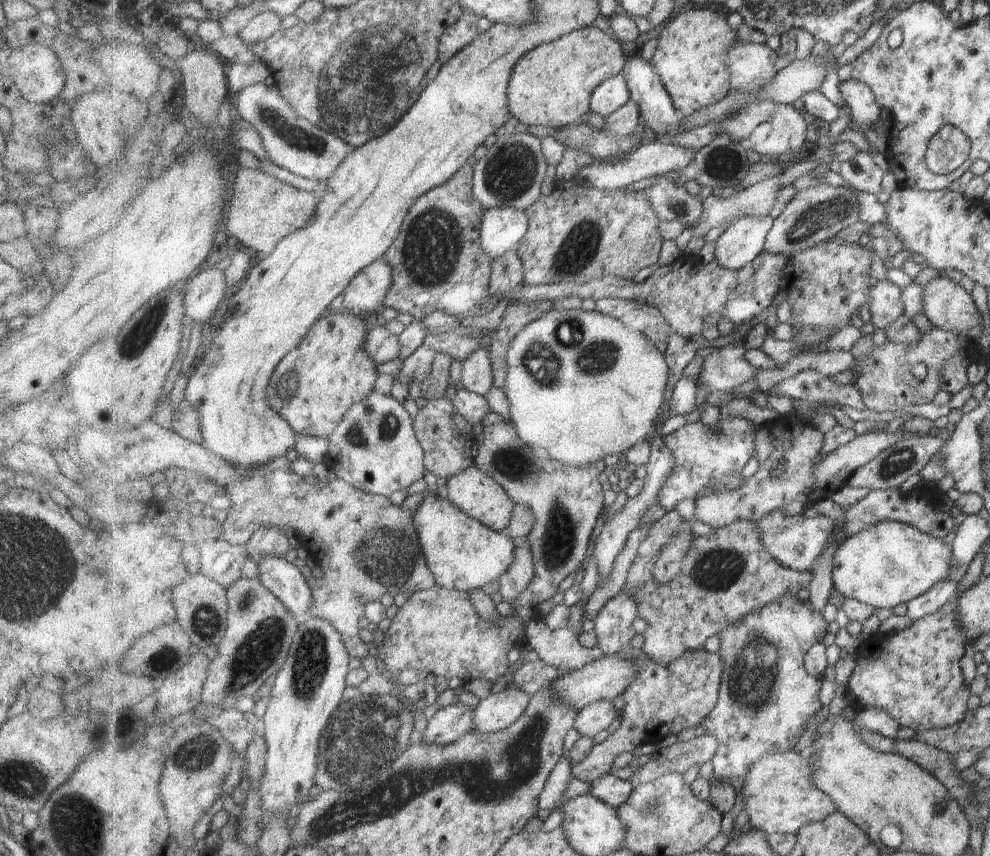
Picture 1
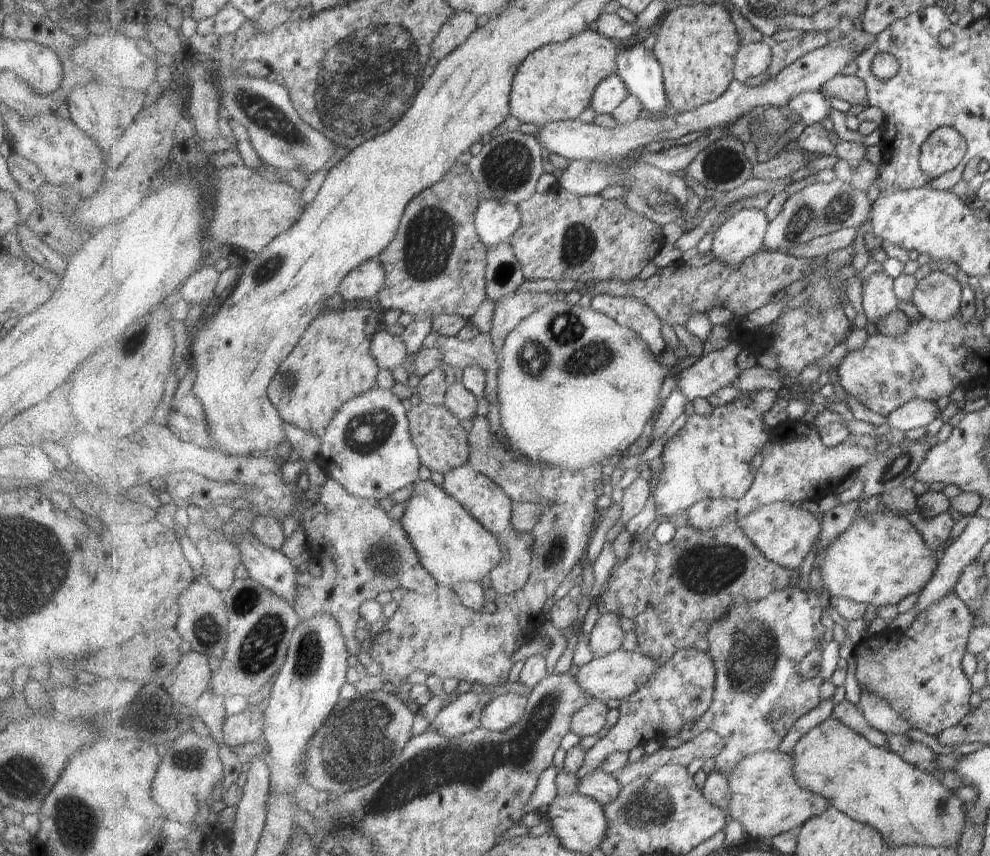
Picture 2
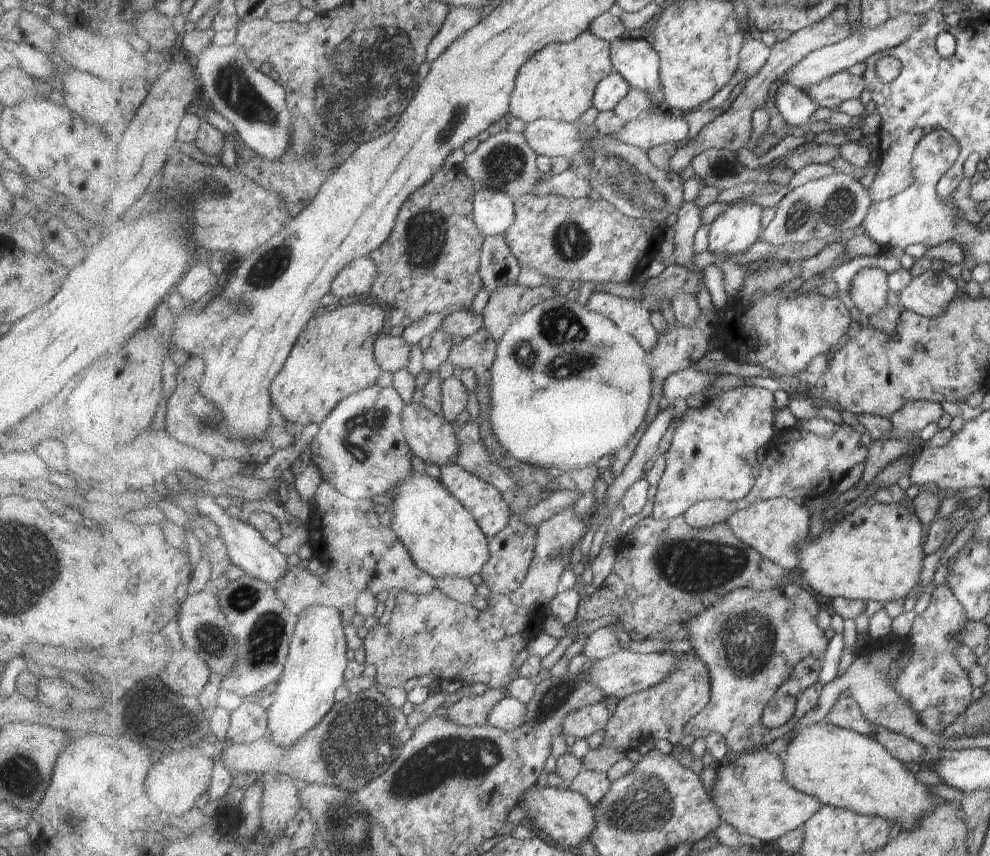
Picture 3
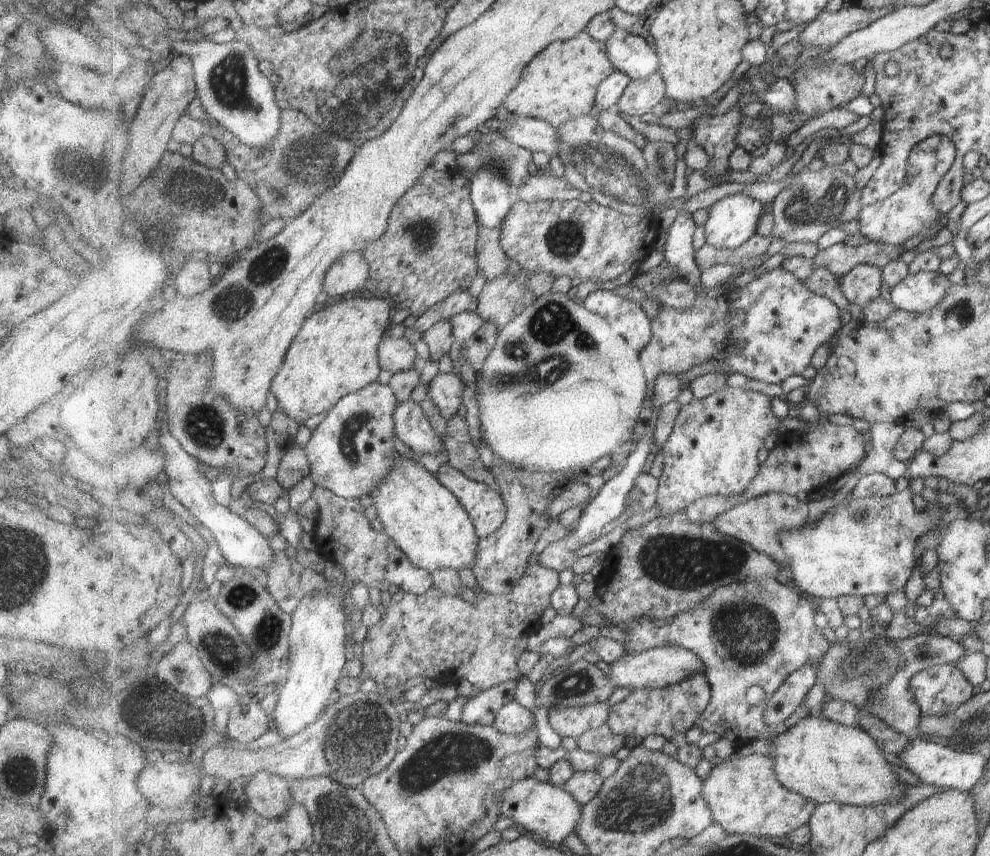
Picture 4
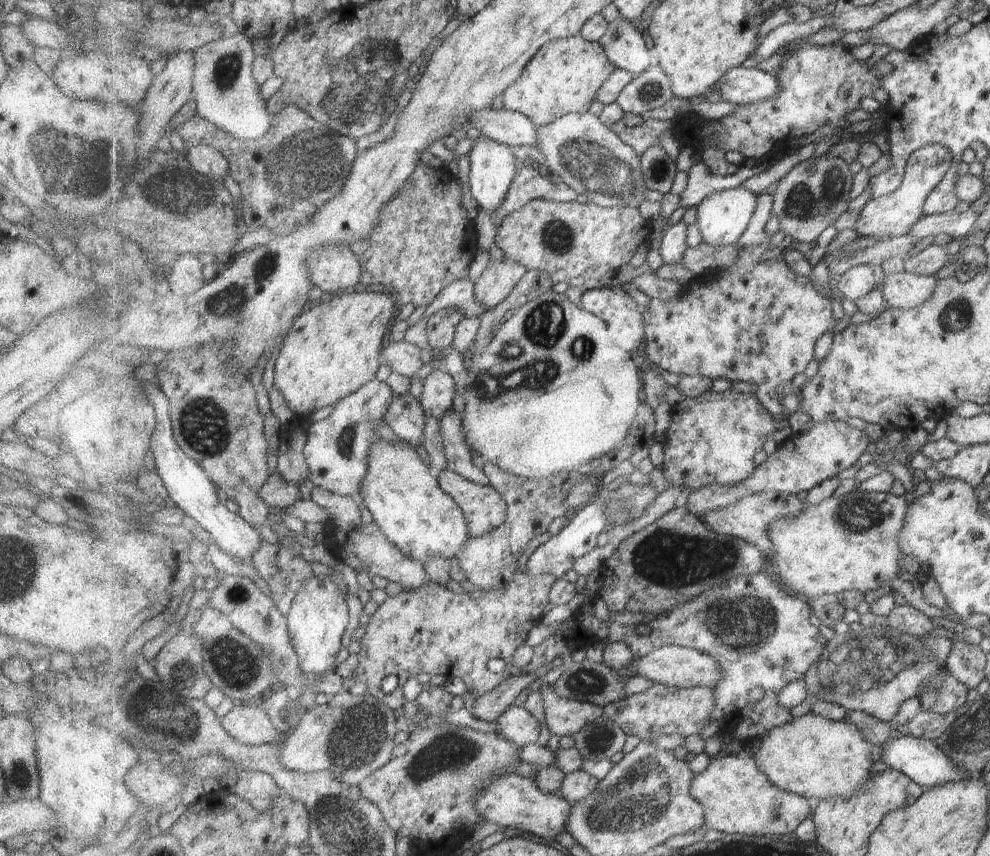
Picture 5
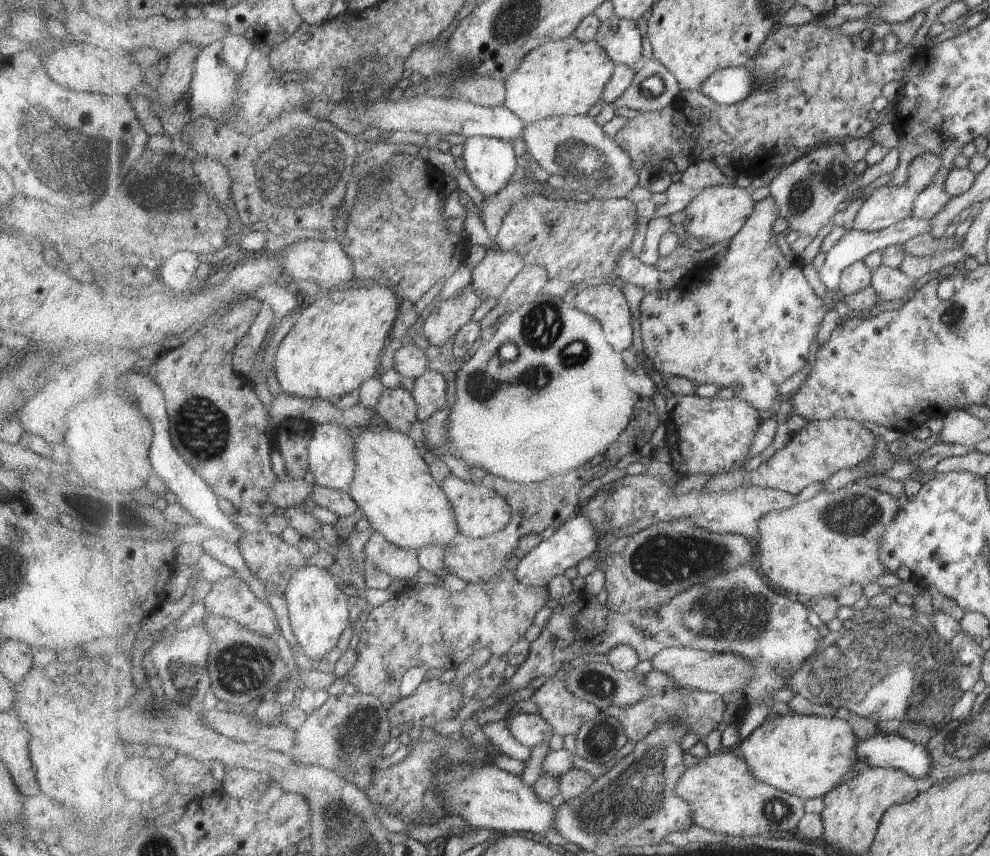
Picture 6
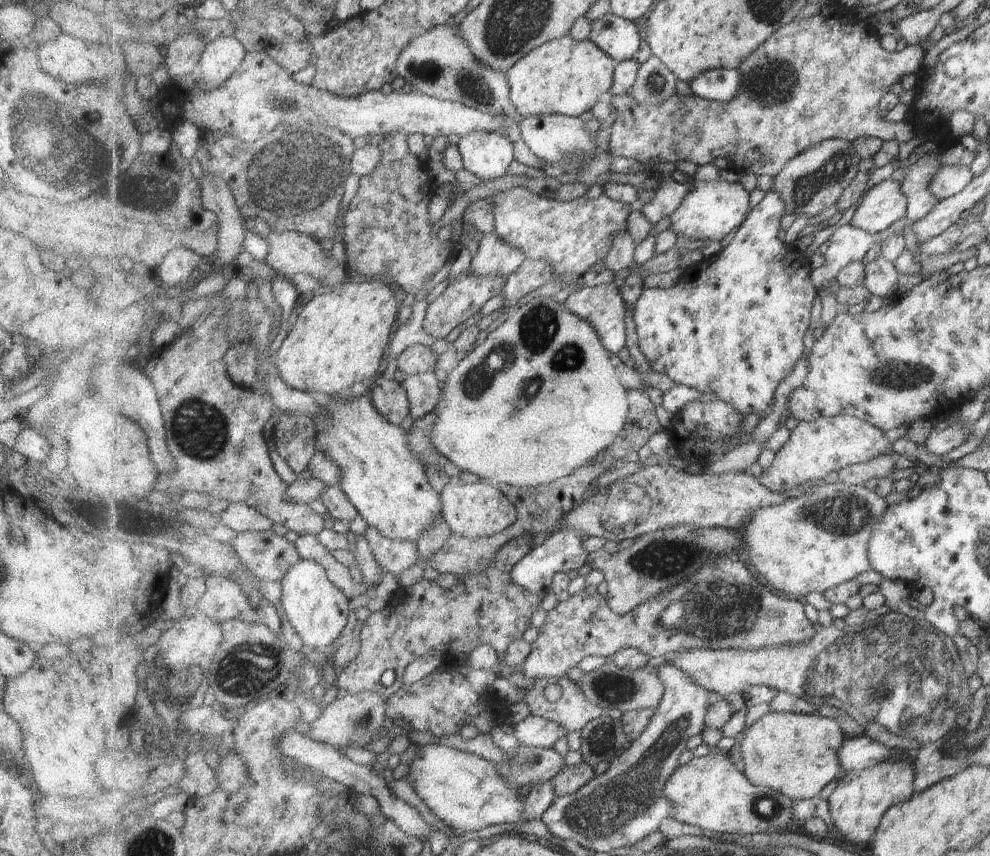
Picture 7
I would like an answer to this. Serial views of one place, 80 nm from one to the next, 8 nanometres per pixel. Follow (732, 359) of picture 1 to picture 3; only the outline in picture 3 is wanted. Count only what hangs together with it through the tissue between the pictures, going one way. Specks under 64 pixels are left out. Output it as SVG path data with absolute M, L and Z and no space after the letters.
M693 368L673 373L664 380L662 403L672 403L679 398L685 399L697 394L704 397L704 392L710 389L712 382L720 376L698 372Z

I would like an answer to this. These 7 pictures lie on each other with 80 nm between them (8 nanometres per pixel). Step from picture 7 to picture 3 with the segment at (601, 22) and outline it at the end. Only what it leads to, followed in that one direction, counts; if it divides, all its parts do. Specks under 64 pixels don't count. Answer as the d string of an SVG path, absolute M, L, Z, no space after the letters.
M625 36L611 42L610 53L615 72L622 74L632 87L651 93L655 105L663 99L660 56L653 44Z

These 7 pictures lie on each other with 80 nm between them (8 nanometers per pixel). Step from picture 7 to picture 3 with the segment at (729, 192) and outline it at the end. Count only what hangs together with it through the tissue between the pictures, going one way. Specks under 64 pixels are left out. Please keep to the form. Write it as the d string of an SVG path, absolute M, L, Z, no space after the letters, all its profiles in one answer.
M751 201L730 205L709 226L709 250L731 256L749 250L762 235L763 207Z

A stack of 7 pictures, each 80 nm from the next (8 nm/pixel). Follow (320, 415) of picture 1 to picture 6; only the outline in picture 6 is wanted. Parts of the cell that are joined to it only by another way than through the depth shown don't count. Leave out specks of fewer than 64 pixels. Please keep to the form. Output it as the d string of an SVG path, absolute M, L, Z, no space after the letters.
M378 283L369 287L365 285L359 287L343 286L339 289L335 289L318 296L314 303L305 306L301 311L301 314L297 316L296 323L283 338L276 350L273 366L275 368L275 374L279 382L279 386L281 386L286 393L299 398L329 399L333 402L335 402L341 395L349 394L349 392L353 393L355 390L361 388L361 386L363 386L369 379L373 379L377 376L383 348L385 348L387 338L389 338L389 334L391 334L391 330L393 330L393 322L395 322L395 318L397 318L397 310L400 310L399 306L397 306L397 302L401 302L401 300L397 300L397 292L388 284L380 285Z

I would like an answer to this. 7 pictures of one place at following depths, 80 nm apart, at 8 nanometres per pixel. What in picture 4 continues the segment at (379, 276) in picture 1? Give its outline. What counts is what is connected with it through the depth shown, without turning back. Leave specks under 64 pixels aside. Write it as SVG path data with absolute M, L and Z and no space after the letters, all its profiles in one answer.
M347 253L326 272L324 292L328 296L345 296L366 288L370 266L362 253Z

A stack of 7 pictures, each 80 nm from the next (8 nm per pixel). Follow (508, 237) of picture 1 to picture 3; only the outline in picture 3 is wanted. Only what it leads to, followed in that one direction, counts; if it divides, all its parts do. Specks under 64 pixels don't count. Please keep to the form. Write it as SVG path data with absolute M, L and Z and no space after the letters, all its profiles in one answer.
M477 187L474 194L474 219L487 237L506 234L515 222L514 200L506 192Z

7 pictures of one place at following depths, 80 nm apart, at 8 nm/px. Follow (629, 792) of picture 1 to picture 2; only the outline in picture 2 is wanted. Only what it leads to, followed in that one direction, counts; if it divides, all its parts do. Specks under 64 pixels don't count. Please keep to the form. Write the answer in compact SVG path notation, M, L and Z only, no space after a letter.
M601 769L591 771L584 780L578 779L577 791L599 801L599 804L602 804L603 807L617 799L622 791L623 785L617 782L617 779L611 773L606 773Z

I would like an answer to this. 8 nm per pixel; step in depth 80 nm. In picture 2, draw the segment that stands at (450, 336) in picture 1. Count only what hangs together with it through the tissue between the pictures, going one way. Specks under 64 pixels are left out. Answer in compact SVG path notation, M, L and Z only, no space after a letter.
M433 332L427 336L424 342L425 348L438 348L444 352L444 360L447 365L451 365L453 368L461 368L462 370L467 367L480 366L487 375L487 384L485 387L485 396L489 400L489 416L490 431L494 433L498 440L501 441L502 436L502 424L500 417L500 402L498 401L498 371L500 370L500 363L498 354L496 353L492 336L489 333L481 333L474 336L468 341L459 340L456 337L446 337L440 335L438 332Z

